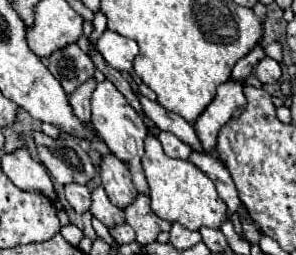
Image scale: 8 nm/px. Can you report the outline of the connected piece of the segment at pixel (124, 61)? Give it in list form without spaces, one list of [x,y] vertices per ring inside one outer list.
[[[109,29],[99,37],[97,49],[105,57],[105,61],[121,73],[129,73],[133,69],[133,59],[139,53],[139,47],[133,39],[127,39]]]

